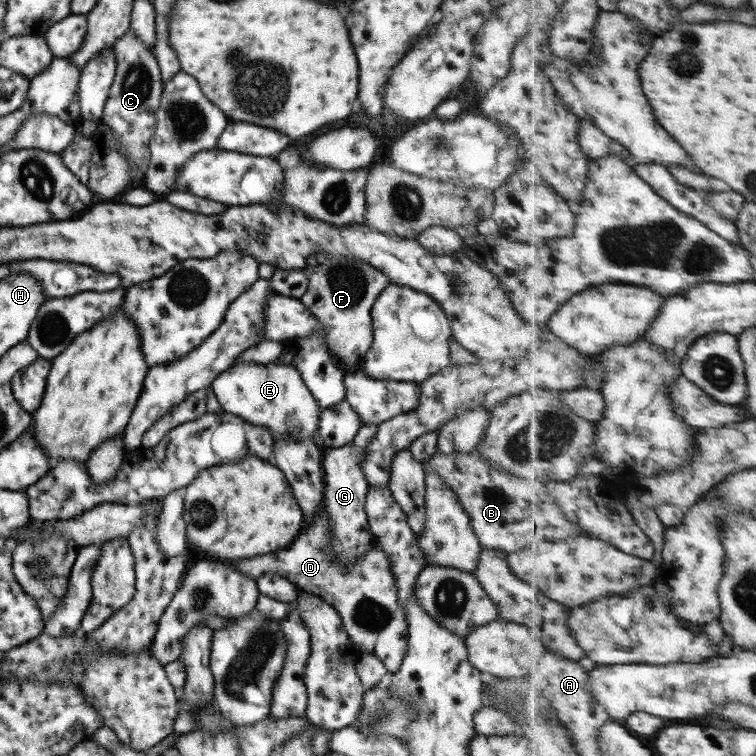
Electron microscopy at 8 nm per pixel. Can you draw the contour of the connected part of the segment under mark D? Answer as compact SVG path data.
M323 508L308 526L304 525L290 548L240 560L234 564L234 569L246 572L254 579L264 572L278 574L298 588L322 597L337 610L353 646L378 657L390 673L398 672L406 654L409 634L407 617L398 603L398 587L387 555L374 538L370 549L357 558L357 562L347 565L329 556L330 542L330 517Z

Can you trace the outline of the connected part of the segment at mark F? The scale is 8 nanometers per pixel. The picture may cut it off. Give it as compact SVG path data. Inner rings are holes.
M340 256L324 261L307 278L309 286L300 300L306 306L306 309L310 310L310 313L318 318L318 321L323 325L327 344L333 350L333 354L337 354L340 362L342 362L343 371L354 373L363 370L365 353L370 349L374 338L371 311L380 292L391 284L390 278L387 278L380 269L362 261L362 259Z

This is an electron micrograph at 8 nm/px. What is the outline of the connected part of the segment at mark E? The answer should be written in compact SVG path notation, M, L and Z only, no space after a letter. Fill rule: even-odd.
M278 361L268 364L236 362L211 384L223 411L254 426L266 426L276 437L308 438L319 431L321 408L294 366Z

